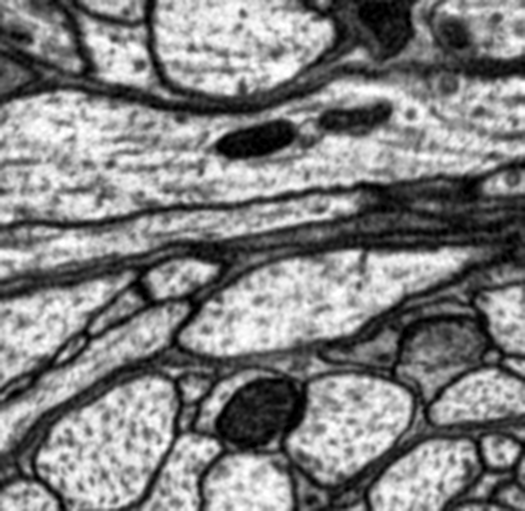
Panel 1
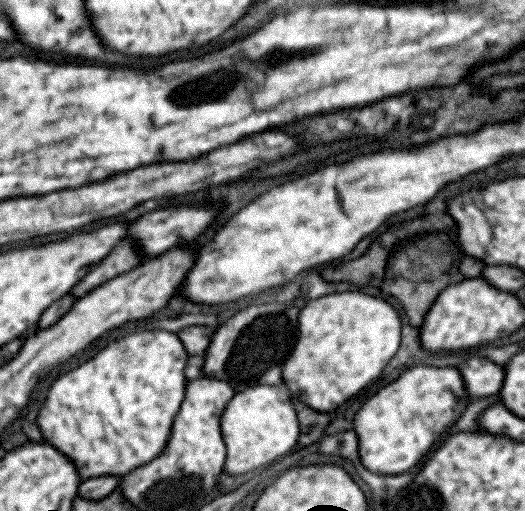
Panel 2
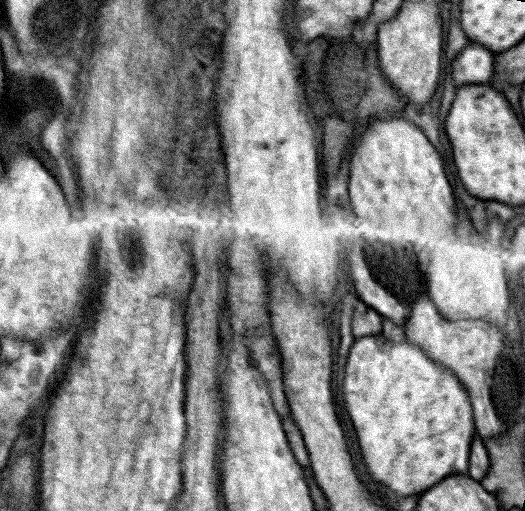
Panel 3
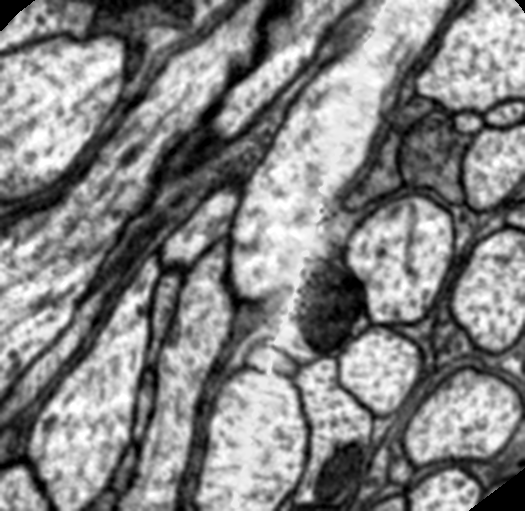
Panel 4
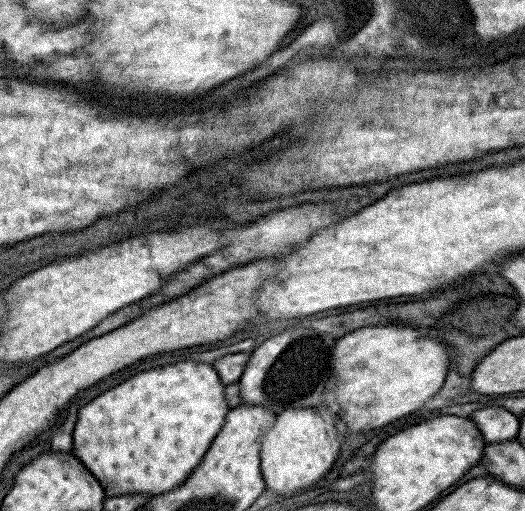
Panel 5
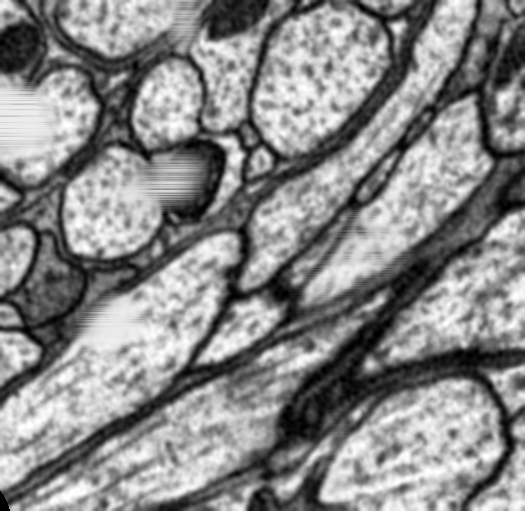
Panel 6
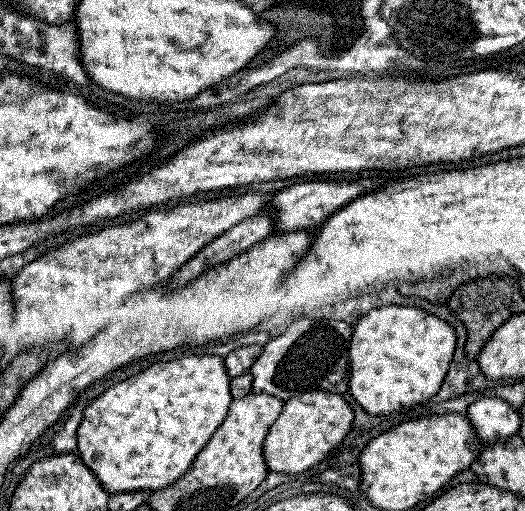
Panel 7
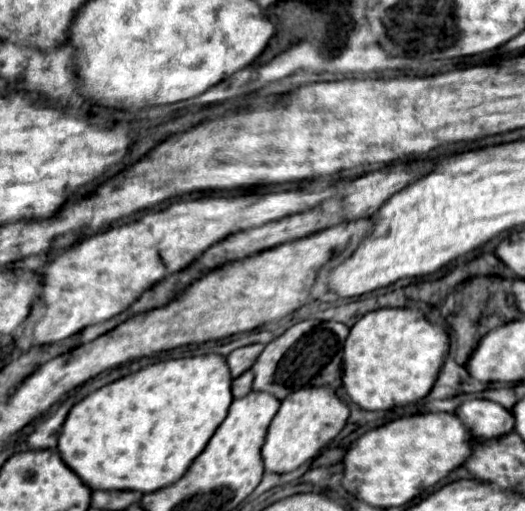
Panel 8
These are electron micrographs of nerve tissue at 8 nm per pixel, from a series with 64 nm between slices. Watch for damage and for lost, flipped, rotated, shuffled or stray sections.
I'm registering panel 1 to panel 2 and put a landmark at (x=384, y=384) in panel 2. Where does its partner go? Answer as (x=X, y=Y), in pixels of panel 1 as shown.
(x=399, y=454)

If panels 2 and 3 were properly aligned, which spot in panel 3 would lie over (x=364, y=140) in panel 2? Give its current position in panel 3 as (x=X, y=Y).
(x=212, y=104)

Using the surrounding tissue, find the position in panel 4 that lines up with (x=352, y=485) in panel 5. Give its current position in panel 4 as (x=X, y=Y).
(x=451, y=355)

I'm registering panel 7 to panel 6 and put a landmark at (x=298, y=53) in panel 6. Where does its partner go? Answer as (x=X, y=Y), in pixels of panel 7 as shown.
(x=161, y=452)

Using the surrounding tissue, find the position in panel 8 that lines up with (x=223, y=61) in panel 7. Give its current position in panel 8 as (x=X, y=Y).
(x=235, y=53)

